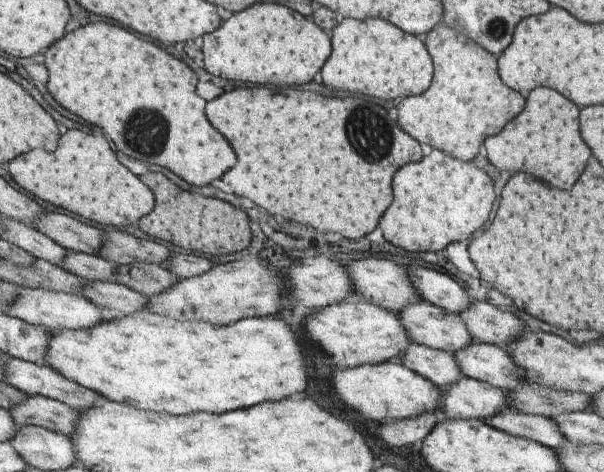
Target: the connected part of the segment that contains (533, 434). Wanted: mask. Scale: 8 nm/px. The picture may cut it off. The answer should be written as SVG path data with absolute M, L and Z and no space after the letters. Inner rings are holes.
M508 407L486 418L484 424L492 425L492 428L500 429L500 432L511 433L515 437L536 441L548 448L555 449L556 446L566 442L566 438L558 430L558 424L551 418L518 412Z

